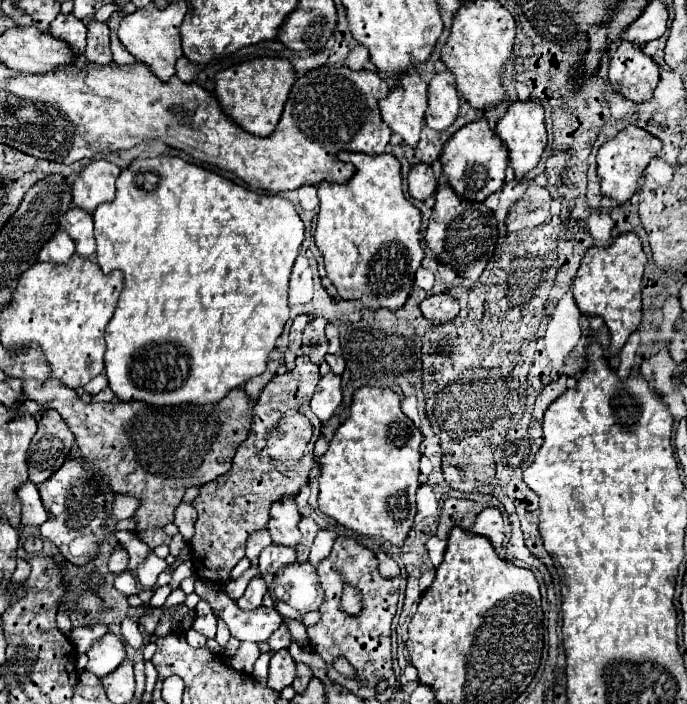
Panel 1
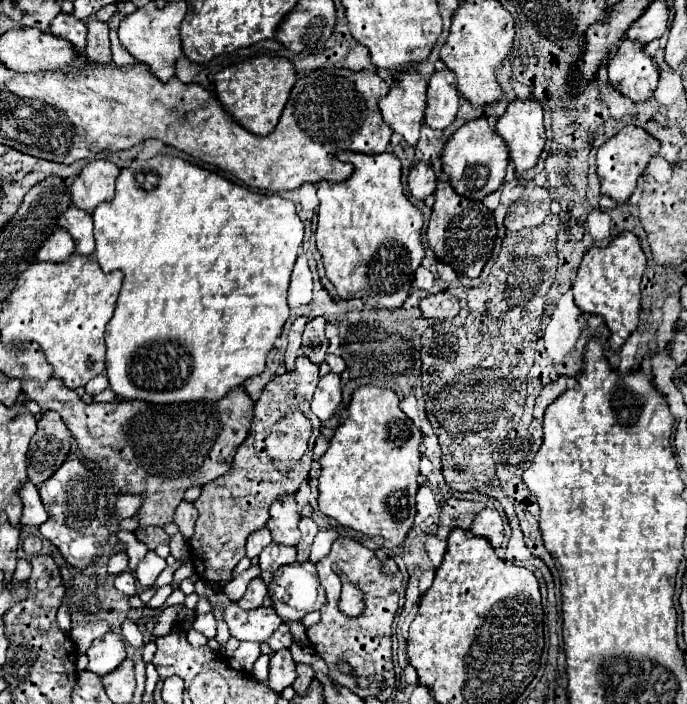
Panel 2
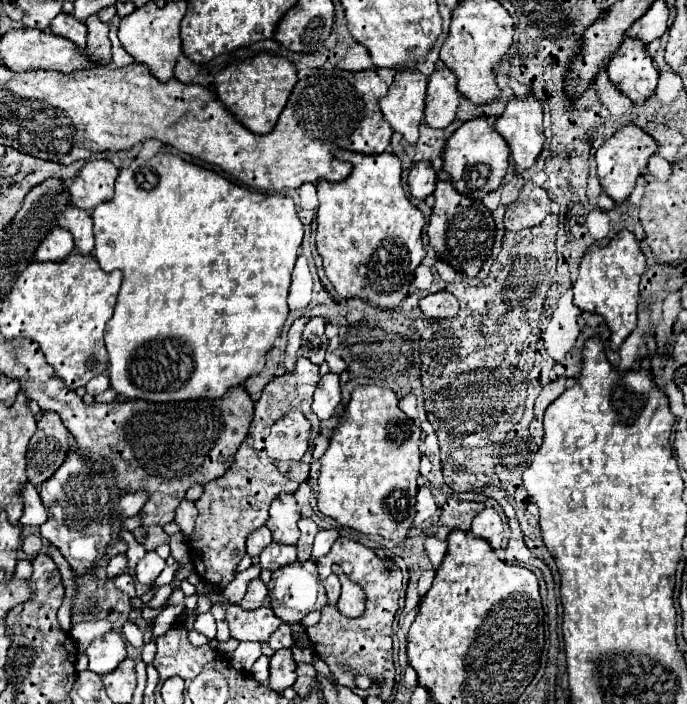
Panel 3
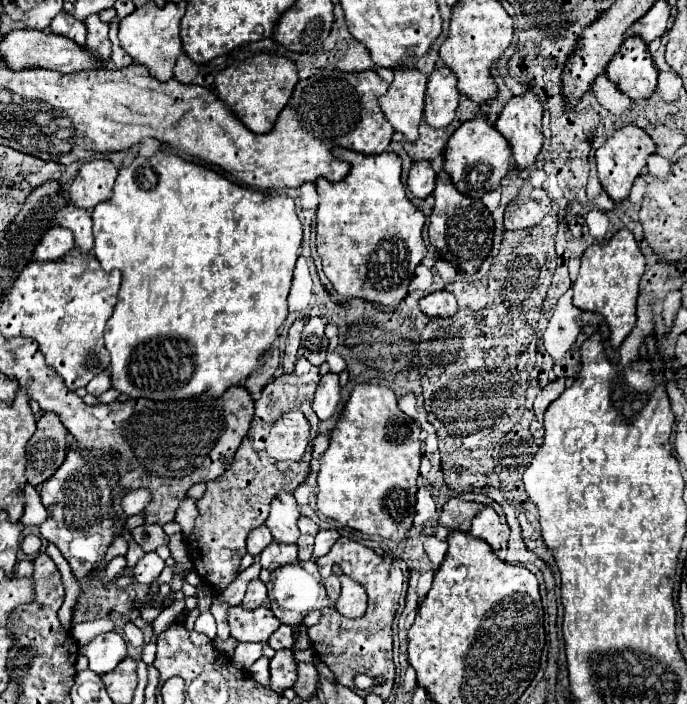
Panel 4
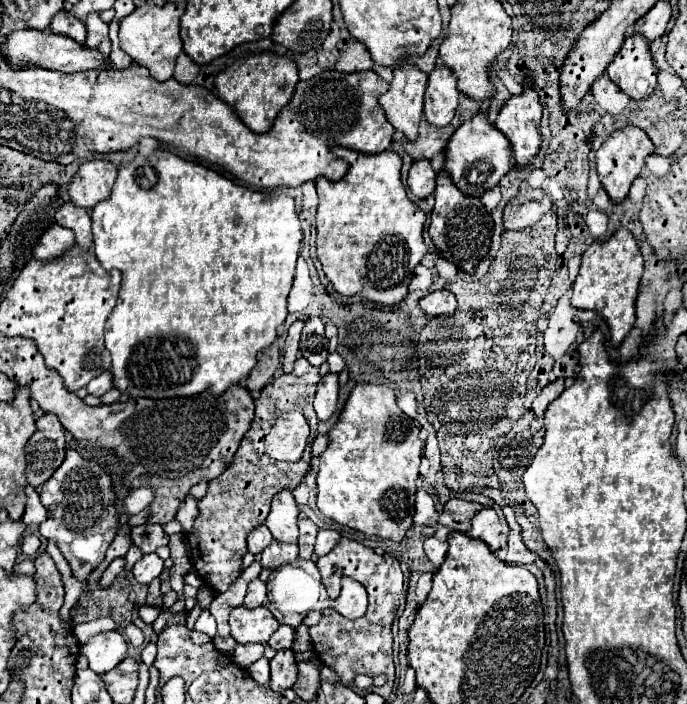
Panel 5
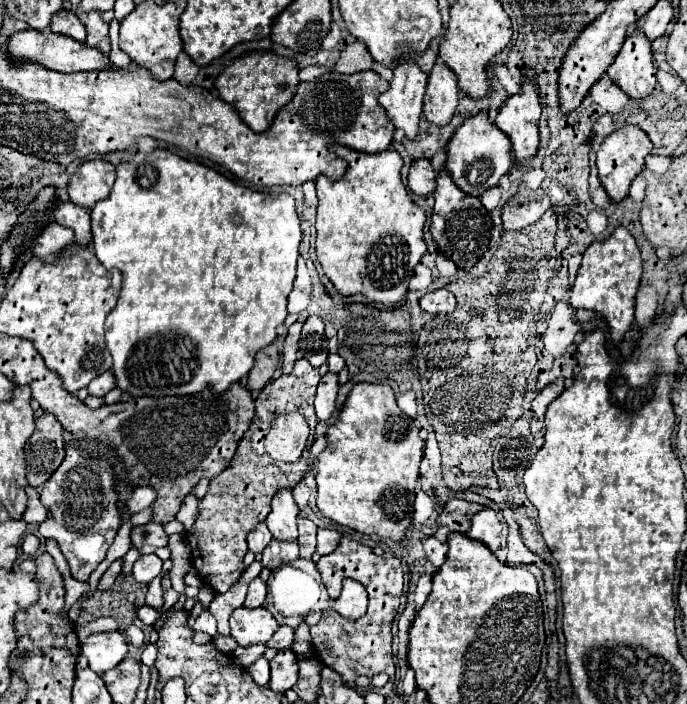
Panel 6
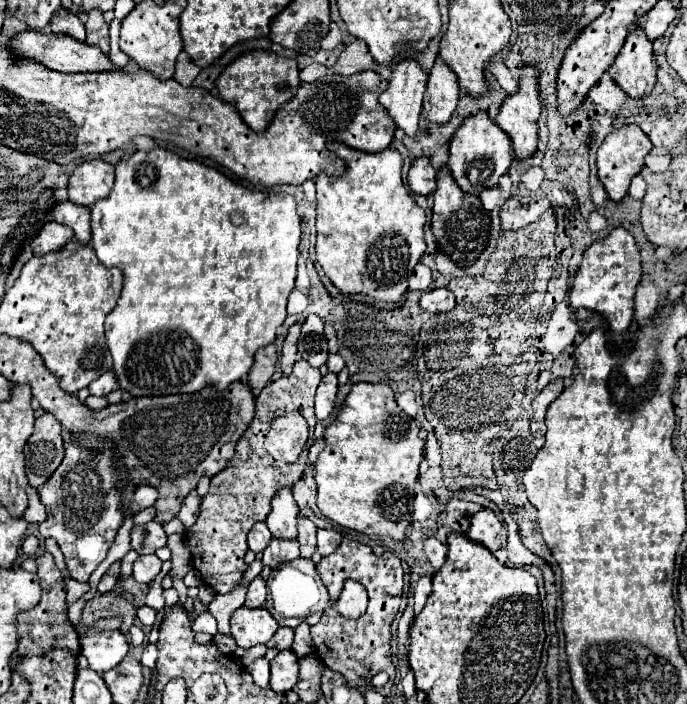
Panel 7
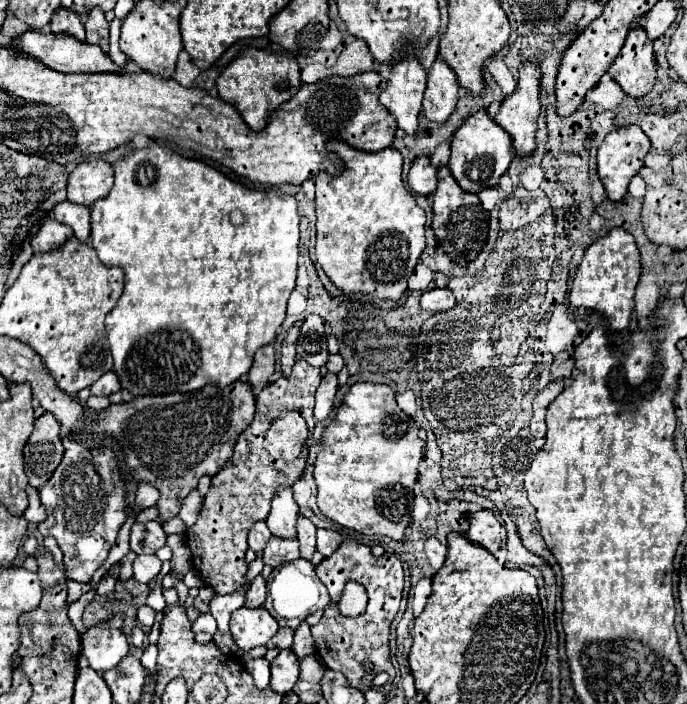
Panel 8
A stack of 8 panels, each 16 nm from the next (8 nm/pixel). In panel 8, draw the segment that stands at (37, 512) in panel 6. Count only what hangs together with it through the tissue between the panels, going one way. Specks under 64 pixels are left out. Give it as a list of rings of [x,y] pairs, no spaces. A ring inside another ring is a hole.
[[[28,486],[26,492],[28,492],[28,502],[30,502],[30,504],[28,504],[26,512],[24,512],[24,518],[26,518],[28,522],[36,522],[36,524],[44,522],[44,520],[46,520],[46,508],[44,508],[44,504],[40,502],[38,490],[32,488],[32,486]]]

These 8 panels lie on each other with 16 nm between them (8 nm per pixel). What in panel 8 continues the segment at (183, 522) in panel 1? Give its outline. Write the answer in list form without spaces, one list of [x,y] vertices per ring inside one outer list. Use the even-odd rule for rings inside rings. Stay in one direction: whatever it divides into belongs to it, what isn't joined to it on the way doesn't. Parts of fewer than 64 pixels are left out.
[[[192,490],[192,492],[186,496],[186,500],[182,502],[182,508],[180,508],[178,518],[182,518],[182,522],[184,522],[186,526],[192,526],[192,524],[196,522],[196,518],[198,518],[198,512],[200,512],[202,504],[204,504],[204,496],[202,496],[198,490]]]

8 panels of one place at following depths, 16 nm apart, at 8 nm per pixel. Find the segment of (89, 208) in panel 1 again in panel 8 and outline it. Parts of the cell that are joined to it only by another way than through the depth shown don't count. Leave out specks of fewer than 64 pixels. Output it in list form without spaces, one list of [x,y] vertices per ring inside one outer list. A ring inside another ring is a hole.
[[[88,158],[80,162],[68,176],[68,200],[74,204],[92,206],[98,198],[106,196],[114,182],[112,164],[100,158]]]

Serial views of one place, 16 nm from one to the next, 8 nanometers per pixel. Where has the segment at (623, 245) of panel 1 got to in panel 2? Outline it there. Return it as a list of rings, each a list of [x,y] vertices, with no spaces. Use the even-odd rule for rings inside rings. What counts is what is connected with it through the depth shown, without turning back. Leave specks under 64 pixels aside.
[[[620,232],[608,246],[592,246],[584,254],[578,278],[572,286],[574,302],[582,312],[600,314],[612,332],[612,352],[618,352],[626,338],[638,326],[640,314],[640,278],[646,268],[646,256],[640,240],[632,232]]]

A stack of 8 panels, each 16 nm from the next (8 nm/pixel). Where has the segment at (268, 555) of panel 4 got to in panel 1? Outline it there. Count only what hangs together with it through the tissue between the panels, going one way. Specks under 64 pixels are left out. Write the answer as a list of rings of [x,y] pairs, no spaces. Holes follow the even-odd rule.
[[[270,544],[262,550],[260,554],[260,572],[278,572],[280,568],[288,566],[296,562],[296,550],[294,548],[288,548],[288,546],[280,546],[280,544]]]

